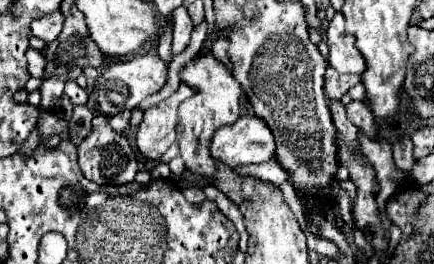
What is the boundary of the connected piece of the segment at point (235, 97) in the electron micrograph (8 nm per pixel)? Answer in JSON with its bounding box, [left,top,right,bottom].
[177,52,241,176]

